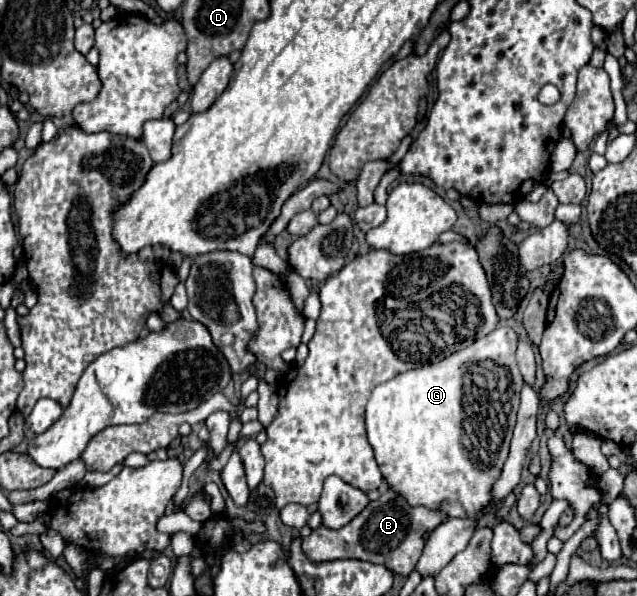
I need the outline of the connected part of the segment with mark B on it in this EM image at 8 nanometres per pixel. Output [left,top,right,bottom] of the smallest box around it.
[303,489,445,577]

